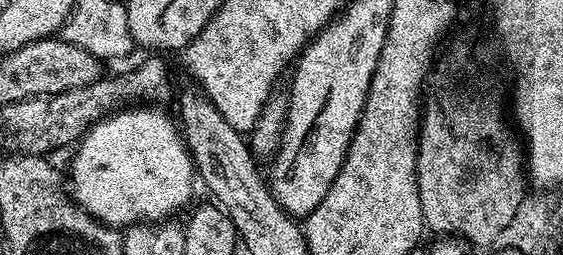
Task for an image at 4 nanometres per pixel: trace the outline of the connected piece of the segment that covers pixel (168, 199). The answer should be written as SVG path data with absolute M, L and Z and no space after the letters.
M127 107L104 117L83 134L74 150L76 153L71 161L71 185L69 181L73 200L104 225L135 227L140 223L162 223L172 216L174 209L192 204L193 162L187 151L187 142L183 140L176 122L171 122L159 109L162 108Z

